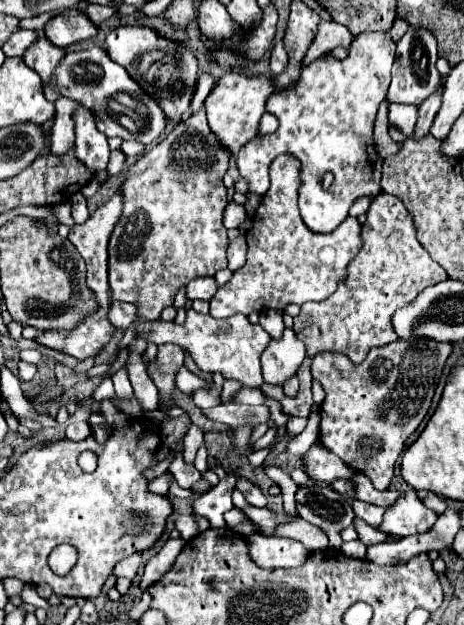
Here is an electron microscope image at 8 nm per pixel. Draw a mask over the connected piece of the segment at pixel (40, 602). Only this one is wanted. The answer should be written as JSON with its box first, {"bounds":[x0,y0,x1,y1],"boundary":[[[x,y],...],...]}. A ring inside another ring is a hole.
{"bounds":[21,585,49,609],"boundary":[[[25,585],[25,587],[23,587],[23,591],[21,591],[21,599],[23,599],[25,603],[35,605],[35,607],[43,607],[43,609],[47,609],[47,607],[49,607],[49,605],[47,605],[47,601],[45,601],[45,599],[41,599],[41,597],[37,595],[35,587],[31,587],[31,585]]]}

